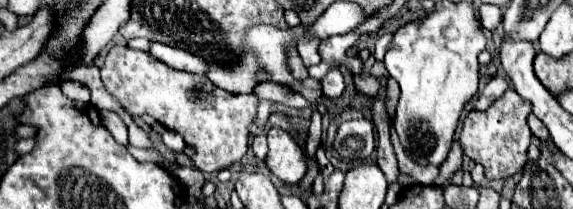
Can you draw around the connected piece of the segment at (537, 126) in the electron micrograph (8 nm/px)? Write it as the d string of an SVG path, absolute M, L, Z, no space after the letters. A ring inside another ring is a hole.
M530 114L528 116L528 126L530 126L530 130L532 130L532 134L538 138L538 140L548 140L550 138L550 134L548 134L548 128L534 116L534 114Z

